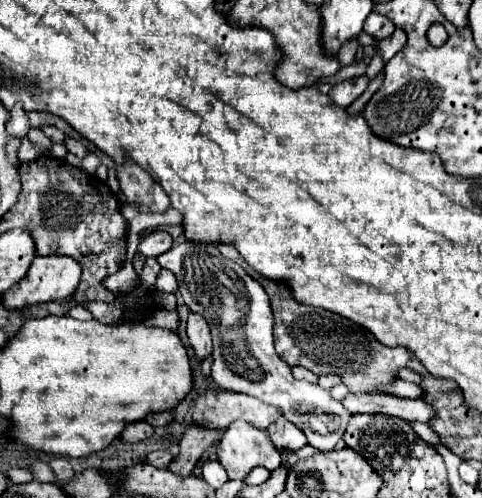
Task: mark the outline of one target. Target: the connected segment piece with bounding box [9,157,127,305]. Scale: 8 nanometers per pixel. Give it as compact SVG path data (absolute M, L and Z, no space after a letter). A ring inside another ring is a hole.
M43 157L19 167L21 193L17 203L9 209L23 219L23 229L33 235L37 255L69 255L81 269L81 281L73 295L77 303L87 301L87 275L95 275L99 269L117 273L127 259L127 221L121 215L119 201L101 179L89 175L79 167L71 167L55 157ZM51 203L51 205L45 205ZM75 211L75 221L69 223L67 215Z

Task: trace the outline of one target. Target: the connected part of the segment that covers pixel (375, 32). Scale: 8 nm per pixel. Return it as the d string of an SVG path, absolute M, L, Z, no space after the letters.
M371 11L369 17L365 19L365 27L363 27L369 35L373 35L375 39L385 39L389 37L393 31L395 31L395 25L389 17L377 13L377 11Z

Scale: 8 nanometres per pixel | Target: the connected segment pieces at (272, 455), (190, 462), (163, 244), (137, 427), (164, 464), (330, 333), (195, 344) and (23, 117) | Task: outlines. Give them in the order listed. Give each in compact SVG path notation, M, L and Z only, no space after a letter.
M235 421L225 429L217 445L217 459L229 479L245 479L257 465L265 469L277 469L281 465L281 453L269 439L269 433L247 421Z
M193 425L185 431L183 439L179 441L179 457L171 463L171 471L177 475L191 475L193 467L197 465L199 457L205 449L209 449L219 437L223 435L221 429L211 429L203 425Z
M153 231L153 233L145 233L139 239L139 251L145 257L159 257L161 253L169 251L173 245L171 235L167 231Z
M133 421L129 423L123 433L121 433L121 441L129 441L129 443L137 443L143 439L149 439L153 435L153 427L147 421Z
M159 449L159 451L149 453L149 455L147 455L147 459L149 459L149 463L151 463L153 467L167 469L167 467L169 467L169 463L173 461L173 455L171 455L167 449Z
M271 281L269 287L263 289L273 307L275 349L291 367L301 365L315 375L335 373L343 377L343 383L349 387L349 391L371 391L379 385L395 381L397 369L405 367L411 359L411 355L401 347L381 345L367 329L355 325L353 321L347 321L325 309L299 305L295 299L291 299L291 293L285 285Z
M189 313L187 337L189 337L189 343L193 347L195 359L197 361L205 361L211 355L211 333L209 333L207 321L201 319L201 315Z
M17 103L11 109L11 117L7 121L7 131L9 131L9 135L15 135L19 139L27 135L27 131L29 131L29 119L27 119L27 113L23 111L21 103Z

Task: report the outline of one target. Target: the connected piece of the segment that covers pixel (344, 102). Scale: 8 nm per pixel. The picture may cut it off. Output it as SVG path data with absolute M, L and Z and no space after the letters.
M361 75L361 77L349 79L349 81L337 83L337 85L331 89L329 97L331 97L337 105L341 105L341 107L349 107L349 105L367 89L367 85L369 85L369 79L367 79L365 75Z

